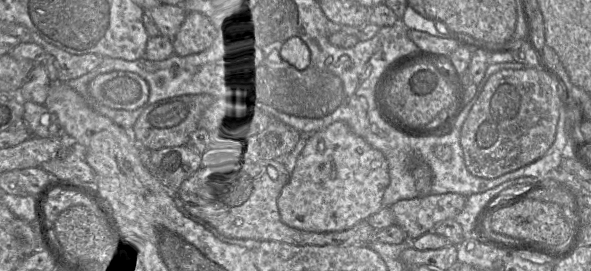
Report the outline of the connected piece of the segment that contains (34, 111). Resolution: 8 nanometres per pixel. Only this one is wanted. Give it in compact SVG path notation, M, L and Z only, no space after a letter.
M25 101L23 107L23 120L32 136L53 138L63 135L57 116L45 105Z

